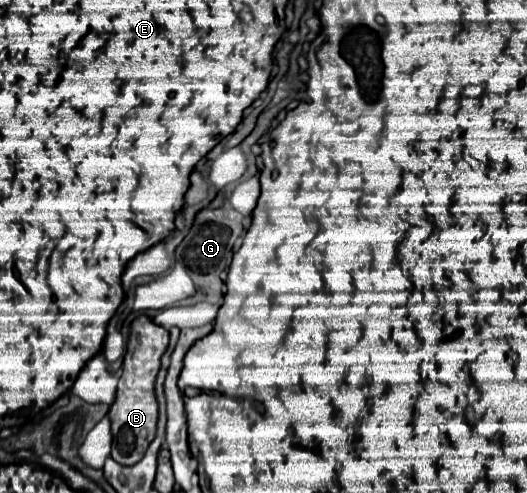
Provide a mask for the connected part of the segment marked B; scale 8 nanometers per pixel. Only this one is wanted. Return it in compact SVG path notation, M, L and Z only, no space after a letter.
M139 316L131 324L131 334L127 340L127 354L123 358L123 374L119 378L117 400L109 410L111 430L113 430L113 452L111 458L121 466L131 466L143 458L147 446L157 434L159 406L155 398L155 378L161 368L161 356L169 346L169 332L153 324L147 316Z

